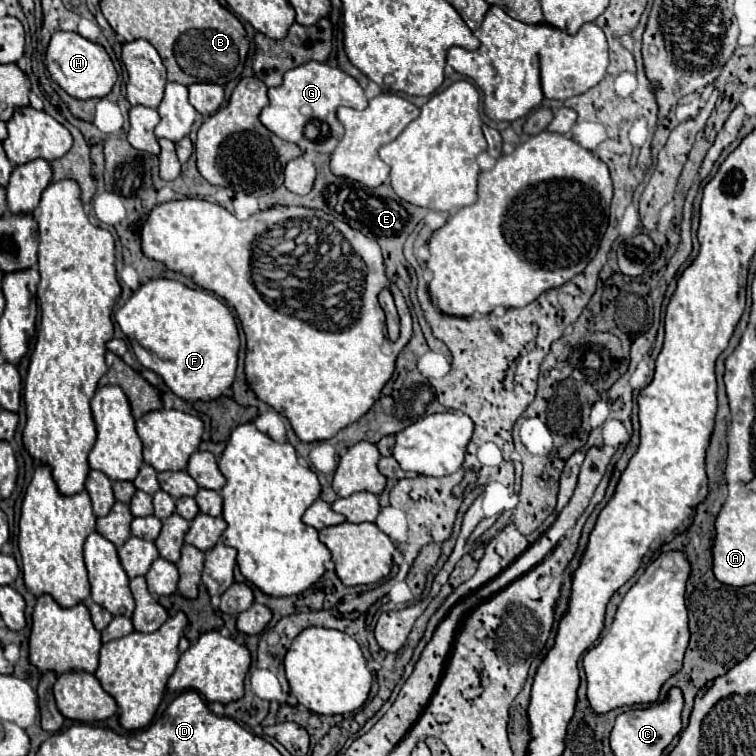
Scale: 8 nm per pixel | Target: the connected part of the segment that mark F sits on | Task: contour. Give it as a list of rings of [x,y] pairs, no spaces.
[[[152,279],[114,315],[130,339],[136,359],[164,379],[168,389],[186,401],[218,399],[234,381],[238,361],[238,327],[230,309],[212,293],[190,289],[180,281]]]

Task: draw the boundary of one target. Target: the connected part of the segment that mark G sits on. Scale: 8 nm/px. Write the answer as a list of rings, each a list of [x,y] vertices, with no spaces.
[[[308,61],[284,73],[284,83],[268,89],[270,103],[262,109],[260,121],[266,129],[284,141],[296,143],[302,151],[332,153],[344,135],[344,127],[336,117],[340,105],[364,109],[368,99],[364,89],[344,71],[326,62]]]

